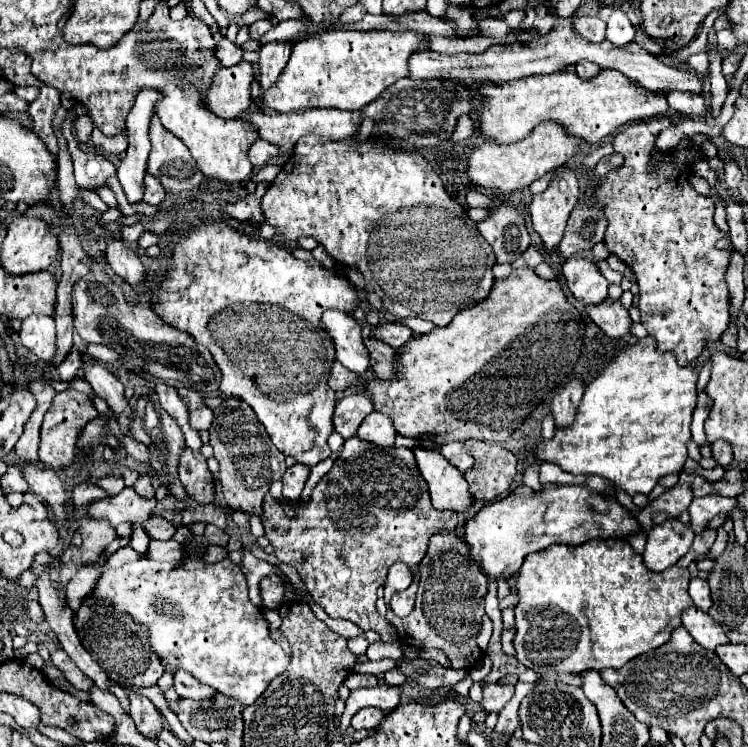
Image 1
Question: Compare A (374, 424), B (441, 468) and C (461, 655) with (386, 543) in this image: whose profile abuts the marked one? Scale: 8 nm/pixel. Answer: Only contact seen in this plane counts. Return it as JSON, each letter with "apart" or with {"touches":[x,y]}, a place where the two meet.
{"A":{"touches":[373,443]},"B":{"touches":[427,487]},"C":{"touches":[420,573]}}

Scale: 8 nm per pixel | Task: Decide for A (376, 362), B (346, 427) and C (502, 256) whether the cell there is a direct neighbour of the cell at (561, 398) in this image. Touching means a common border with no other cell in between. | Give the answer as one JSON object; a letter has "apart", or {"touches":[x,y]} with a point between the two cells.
{"A":"apart","B":"apart","C":"apart"}

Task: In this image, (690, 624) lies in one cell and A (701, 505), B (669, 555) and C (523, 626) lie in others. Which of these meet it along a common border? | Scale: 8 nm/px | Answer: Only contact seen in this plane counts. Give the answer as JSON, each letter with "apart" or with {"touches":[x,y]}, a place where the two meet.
{"A":"apart","B":"apart","C":{"touches":[683,611]}}

